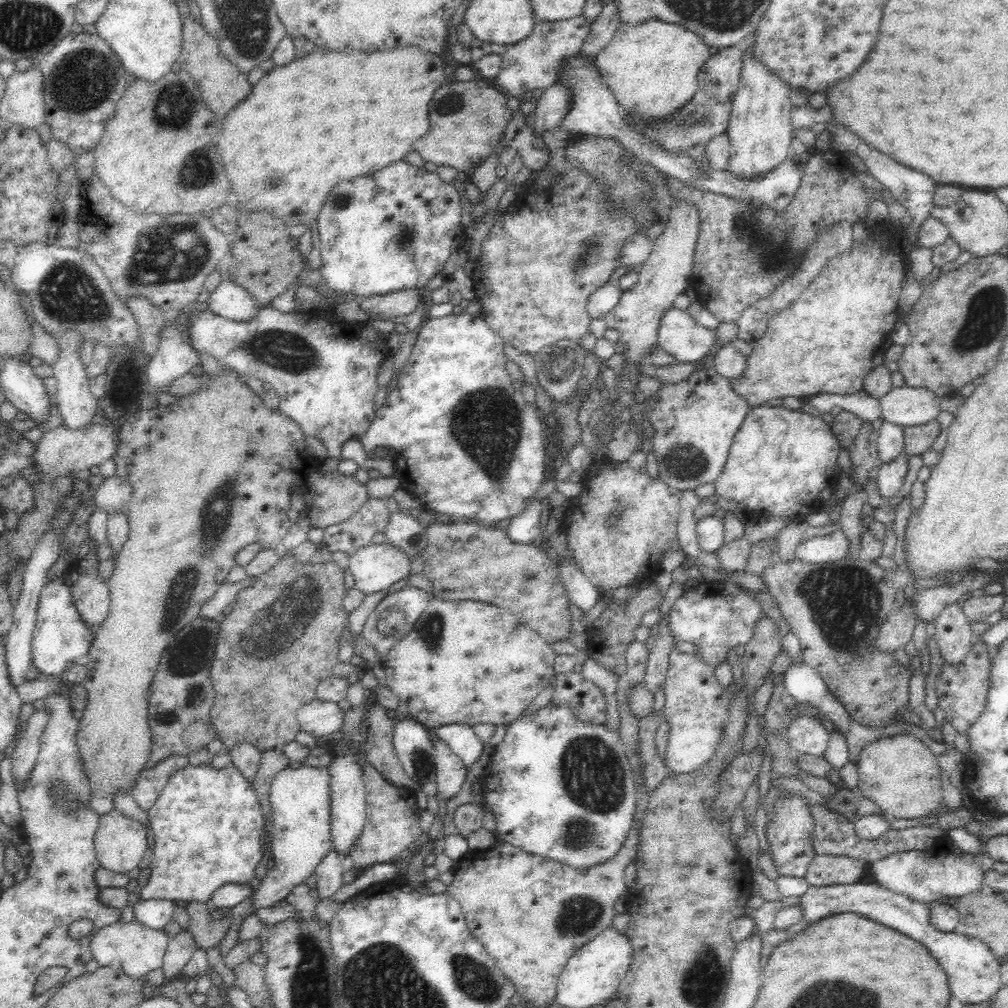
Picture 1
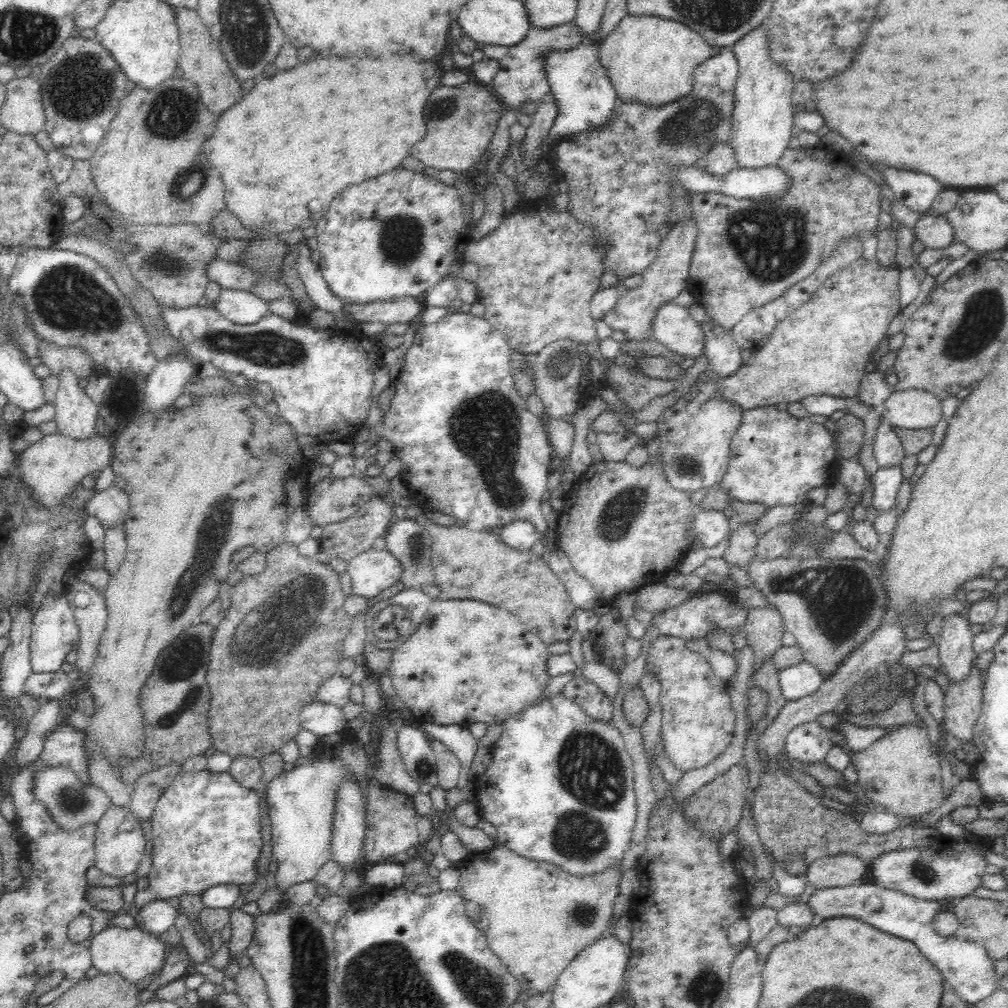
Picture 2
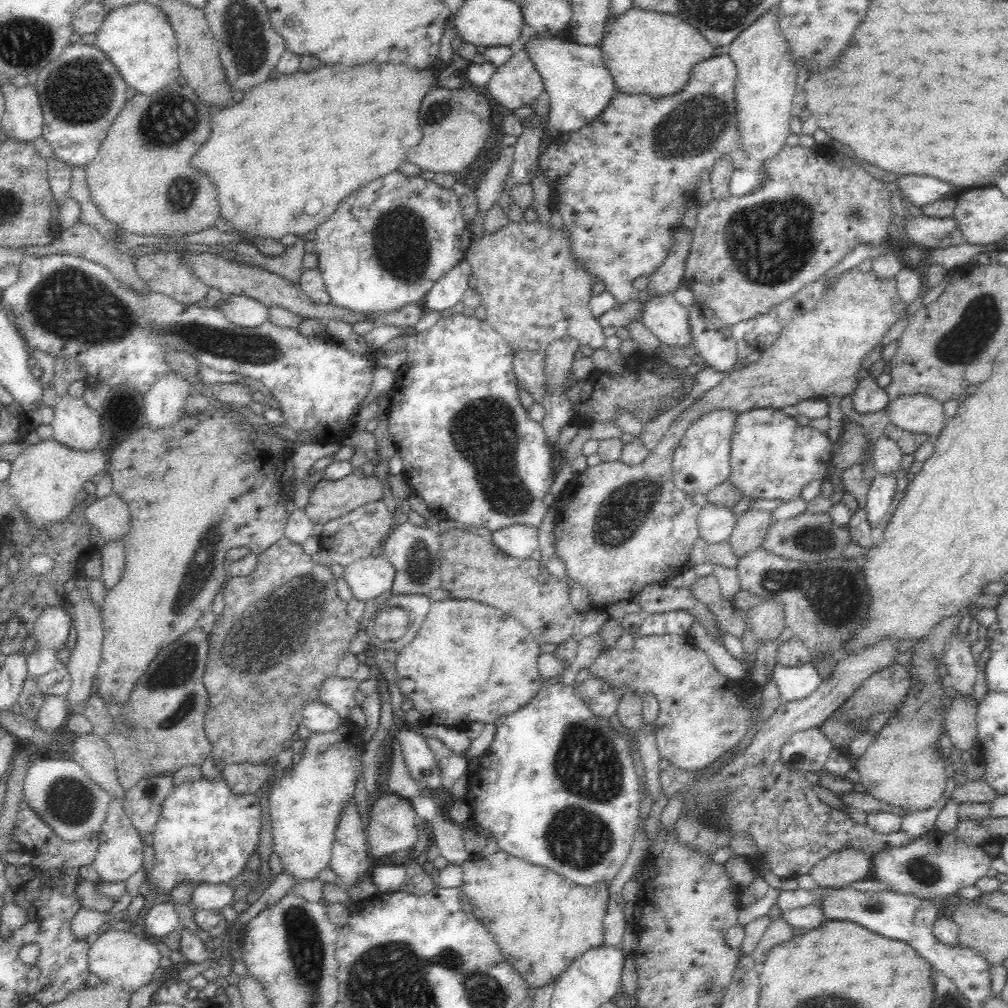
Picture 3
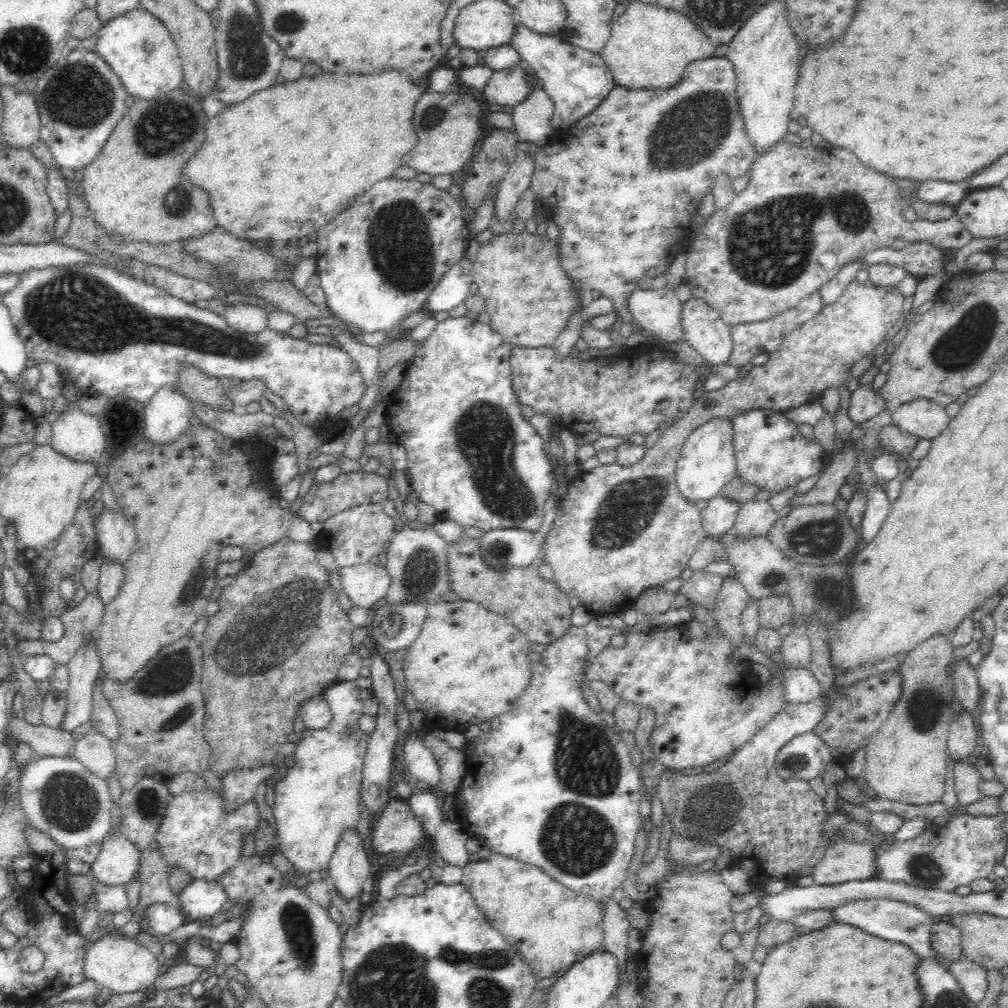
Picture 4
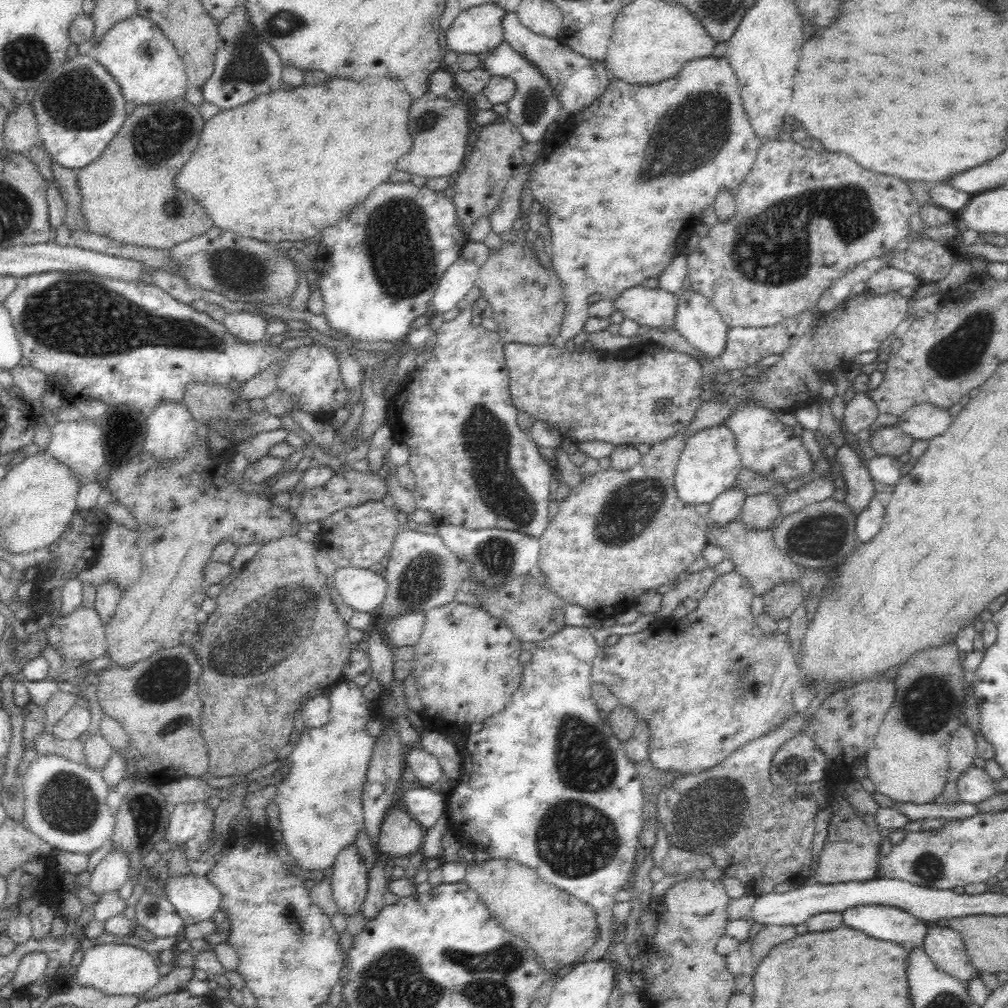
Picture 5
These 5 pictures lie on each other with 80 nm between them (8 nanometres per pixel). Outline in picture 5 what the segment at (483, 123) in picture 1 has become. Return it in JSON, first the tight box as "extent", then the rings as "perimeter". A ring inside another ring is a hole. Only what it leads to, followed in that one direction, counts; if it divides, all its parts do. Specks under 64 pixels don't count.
{"extent":[396,90,470,179],"perimeter":[[[429,90],[414,99],[408,112],[408,135],[412,138],[410,150],[396,162],[396,170],[424,178],[446,176],[451,179],[462,166],[466,156],[466,138],[470,128],[470,108],[458,96],[453,100],[438,97]]]}

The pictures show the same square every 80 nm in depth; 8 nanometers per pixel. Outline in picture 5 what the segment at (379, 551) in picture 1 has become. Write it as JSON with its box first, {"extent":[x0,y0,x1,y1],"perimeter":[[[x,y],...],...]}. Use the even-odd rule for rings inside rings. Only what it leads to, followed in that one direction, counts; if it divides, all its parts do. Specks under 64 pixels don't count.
{"extent":[329,567,387,612],"perimeter":[[[346,567],[336,569],[329,579],[346,604],[356,612],[377,612],[386,596],[387,582],[370,569]]]}

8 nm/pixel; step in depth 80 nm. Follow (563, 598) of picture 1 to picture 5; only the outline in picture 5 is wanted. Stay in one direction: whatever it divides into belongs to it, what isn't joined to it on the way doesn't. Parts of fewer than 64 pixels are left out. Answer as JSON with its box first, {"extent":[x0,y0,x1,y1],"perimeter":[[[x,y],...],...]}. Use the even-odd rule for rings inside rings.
{"extent":[470,574,566,642],"perimeter":[[[528,574],[523,577],[505,582],[501,587],[482,587],[473,582],[470,586],[472,594],[476,594],[482,602],[481,606],[486,609],[495,619],[500,619],[510,627],[520,642],[540,642],[548,636],[552,636],[556,630],[564,628],[564,606],[566,602],[555,594],[546,585],[538,585],[536,588],[537,575]]]}

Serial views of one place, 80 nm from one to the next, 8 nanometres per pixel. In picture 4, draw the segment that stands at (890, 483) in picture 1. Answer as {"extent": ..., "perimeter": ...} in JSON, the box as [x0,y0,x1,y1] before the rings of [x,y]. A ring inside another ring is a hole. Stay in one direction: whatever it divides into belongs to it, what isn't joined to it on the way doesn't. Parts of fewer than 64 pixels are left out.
{"extent":[859,486,890,544],"perimeter":[[[880,486],[868,487],[866,510],[860,522],[859,539],[862,539],[862,544],[870,542],[877,535],[886,517],[890,514],[890,508],[886,492]]]}

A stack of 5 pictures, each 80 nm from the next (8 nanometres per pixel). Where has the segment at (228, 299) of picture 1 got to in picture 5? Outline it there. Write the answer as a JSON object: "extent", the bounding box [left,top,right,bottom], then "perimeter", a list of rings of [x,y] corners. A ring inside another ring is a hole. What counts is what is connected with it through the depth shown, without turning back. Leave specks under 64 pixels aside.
{"extent":[223,311,267,344],"perimeter":[[[243,311],[231,312],[225,315],[223,323],[230,334],[245,344],[260,343],[267,337],[267,323],[260,315]]]}

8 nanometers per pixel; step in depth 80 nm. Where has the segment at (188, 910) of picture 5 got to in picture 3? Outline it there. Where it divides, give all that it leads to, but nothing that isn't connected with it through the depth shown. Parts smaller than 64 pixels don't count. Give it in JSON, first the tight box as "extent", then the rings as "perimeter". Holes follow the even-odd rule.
{"extent":[190,882,233,912],"perimeter":[[[198,882],[190,894],[190,908],[194,908],[195,912],[200,909],[220,911],[232,903],[233,894],[228,883]]]}

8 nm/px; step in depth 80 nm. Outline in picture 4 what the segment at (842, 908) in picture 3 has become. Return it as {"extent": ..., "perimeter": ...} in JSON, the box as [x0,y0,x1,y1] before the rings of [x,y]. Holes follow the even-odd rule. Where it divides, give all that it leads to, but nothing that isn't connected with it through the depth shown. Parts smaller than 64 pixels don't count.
{"extent":[832,899,988,1005],"perimeter":[[[860,899],[838,905],[832,914],[836,923],[848,924],[872,936],[906,945],[921,958],[936,958],[930,945],[930,930],[937,920],[918,909],[914,903],[892,899]],[[966,956],[955,963],[946,970],[956,977],[967,998],[979,1005],[984,1000],[988,988],[987,971]]]}

